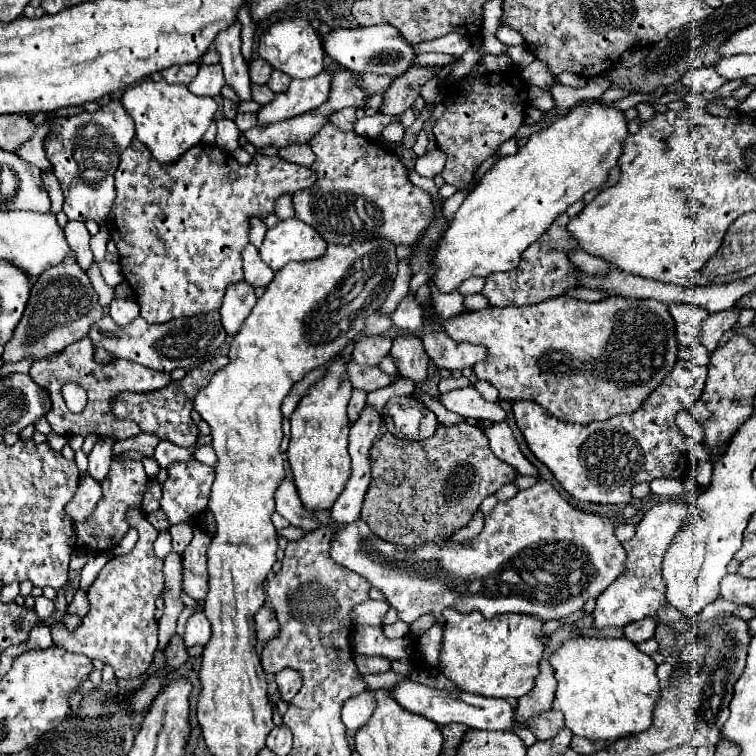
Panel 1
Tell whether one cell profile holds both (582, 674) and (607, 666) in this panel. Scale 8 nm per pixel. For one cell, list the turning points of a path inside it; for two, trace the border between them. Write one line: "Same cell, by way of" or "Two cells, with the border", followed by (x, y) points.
Same cell, by way of (594, 675)

